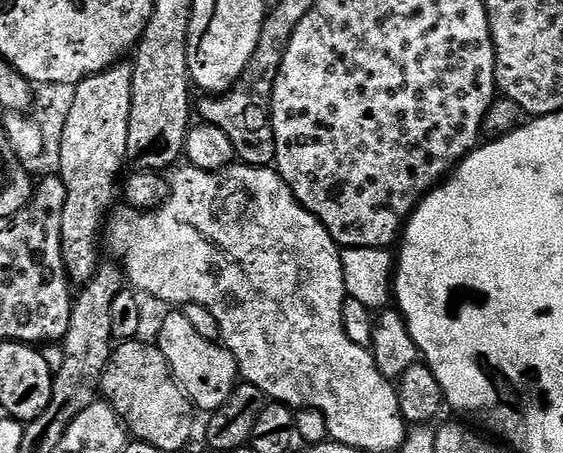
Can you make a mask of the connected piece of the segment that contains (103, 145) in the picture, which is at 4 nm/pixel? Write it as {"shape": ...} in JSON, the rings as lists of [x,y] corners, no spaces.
{"shape":[[[117,63],[110,69],[103,69],[101,73],[95,73],[92,77],[87,77],[85,81],[76,86],[74,103],[71,106],[70,115],[67,116],[65,131],[62,134],[61,165],[58,176],[66,187],[66,203],[60,208],[60,256],[63,268],[73,277],[77,283],[85,283],[95,275],[98,266],[96,259],[96,236],[101,236],[106,225],[106,218],[113,208],[112,200],[116,197],[116,176],[120,173],[120,168],[128,161],[128,140],[130,139],[130,103],[132,102],[132,66],[128,63]]]}

